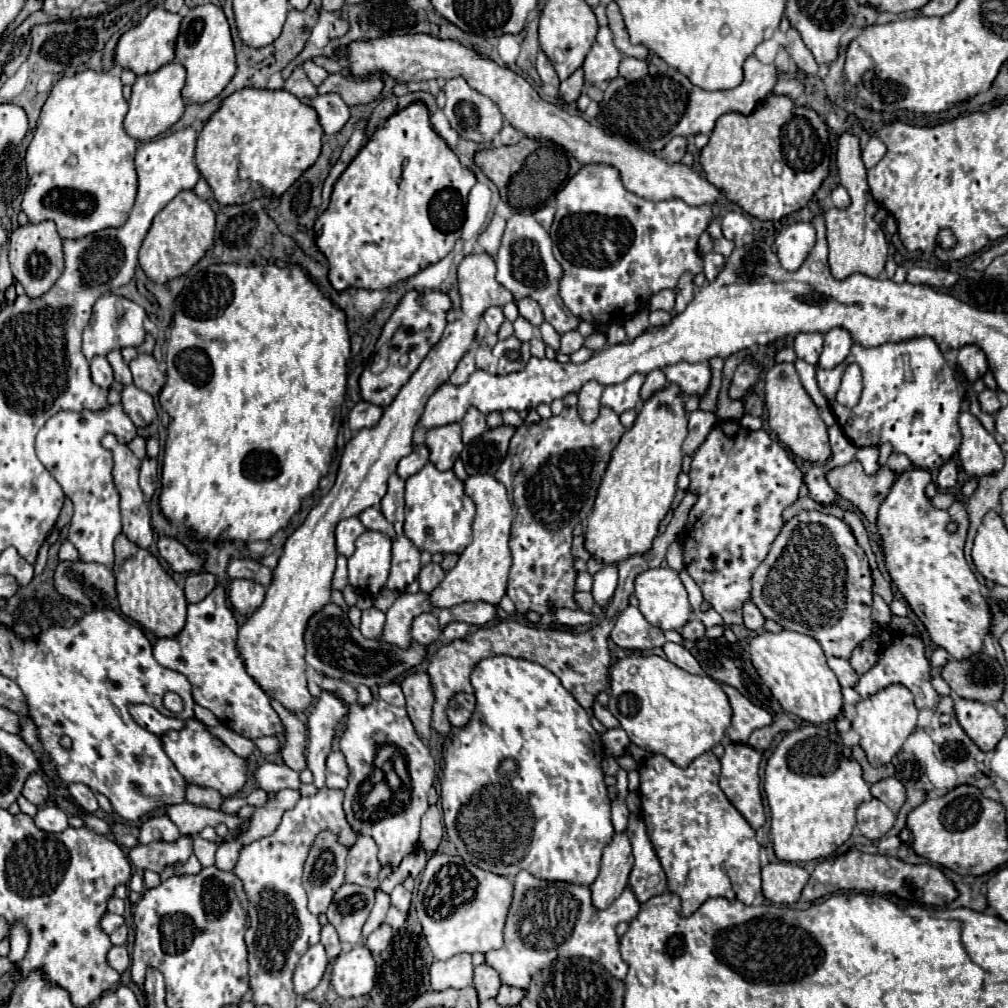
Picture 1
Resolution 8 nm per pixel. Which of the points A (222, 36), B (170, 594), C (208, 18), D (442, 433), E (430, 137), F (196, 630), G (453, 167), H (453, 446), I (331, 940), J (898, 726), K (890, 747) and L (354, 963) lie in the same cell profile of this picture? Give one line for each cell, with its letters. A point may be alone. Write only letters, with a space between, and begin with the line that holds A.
A C
B
D H
E G
F
I
J K
L

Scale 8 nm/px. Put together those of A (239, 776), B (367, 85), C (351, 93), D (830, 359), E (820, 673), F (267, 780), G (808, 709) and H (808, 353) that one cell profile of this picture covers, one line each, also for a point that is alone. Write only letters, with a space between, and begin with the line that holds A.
A
B C
D
E G
F
H

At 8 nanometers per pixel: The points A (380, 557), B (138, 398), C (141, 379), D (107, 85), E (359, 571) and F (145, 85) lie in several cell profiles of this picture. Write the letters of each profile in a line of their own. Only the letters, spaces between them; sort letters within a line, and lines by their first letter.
A E
B
C
D
F

